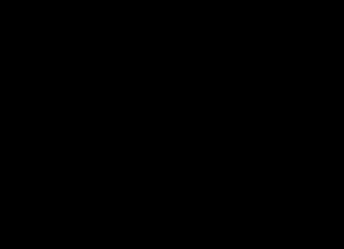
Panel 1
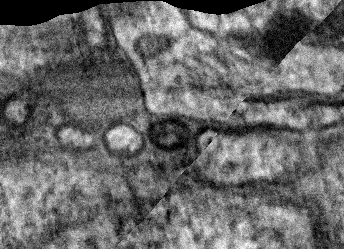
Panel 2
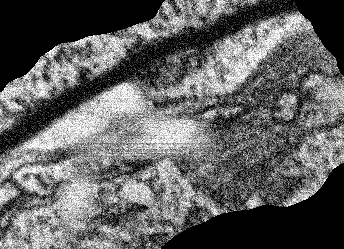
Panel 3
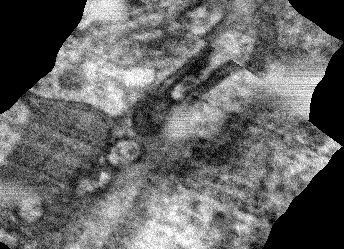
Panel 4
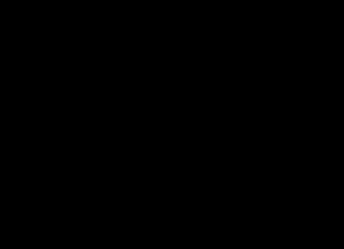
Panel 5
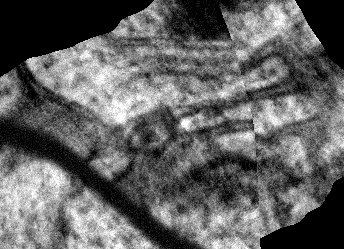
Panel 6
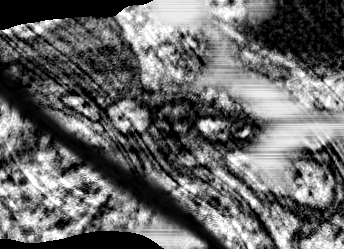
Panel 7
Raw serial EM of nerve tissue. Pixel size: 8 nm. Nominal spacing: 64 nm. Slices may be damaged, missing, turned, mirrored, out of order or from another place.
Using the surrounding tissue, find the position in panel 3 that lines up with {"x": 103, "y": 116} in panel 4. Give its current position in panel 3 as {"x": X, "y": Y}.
{"x": 181, "y": 165}

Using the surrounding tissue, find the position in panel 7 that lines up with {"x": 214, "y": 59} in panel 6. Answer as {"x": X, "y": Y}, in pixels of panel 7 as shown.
{"x": 268, "y": 71}

